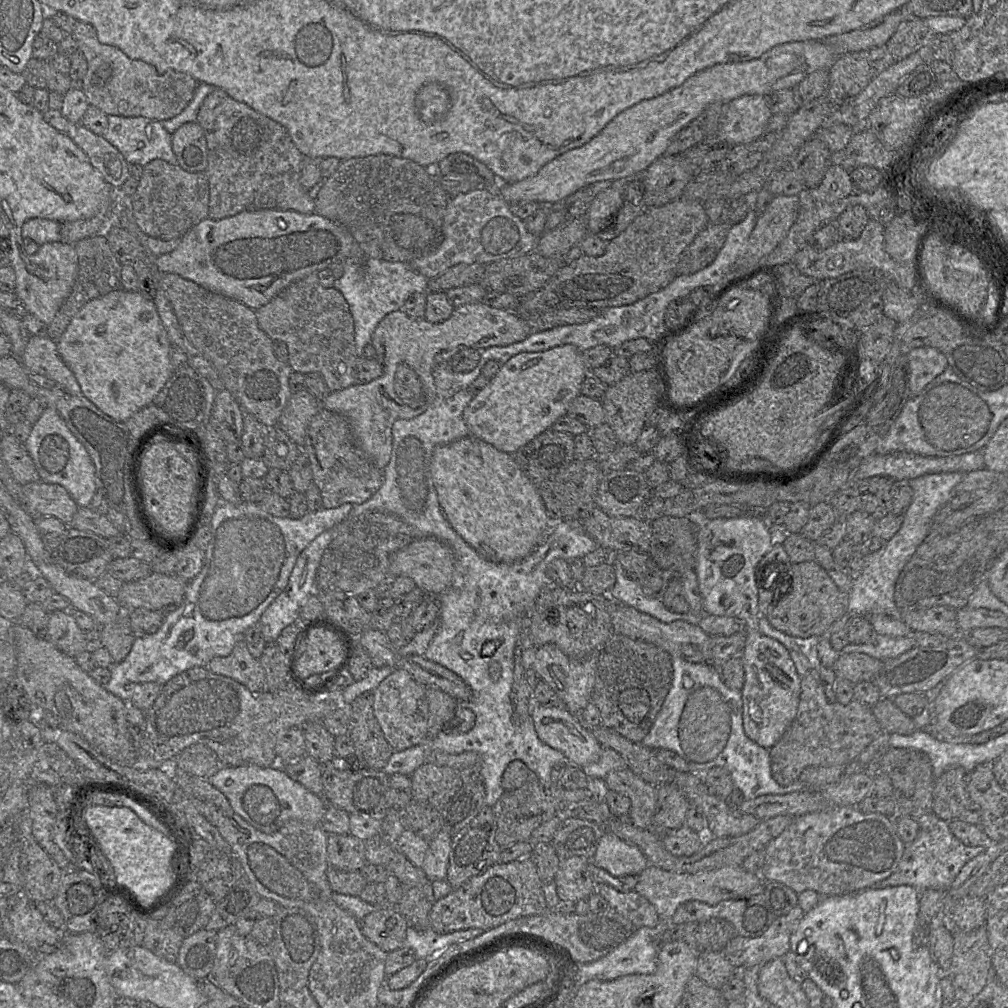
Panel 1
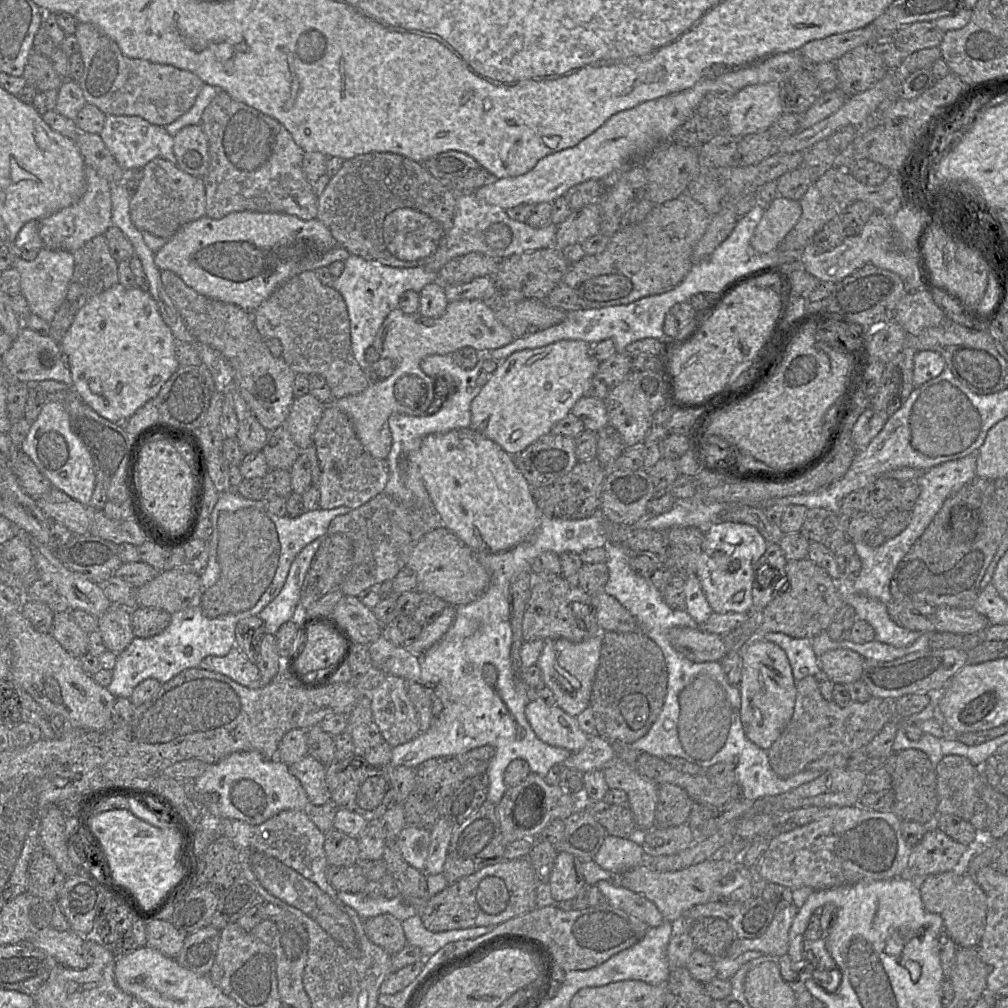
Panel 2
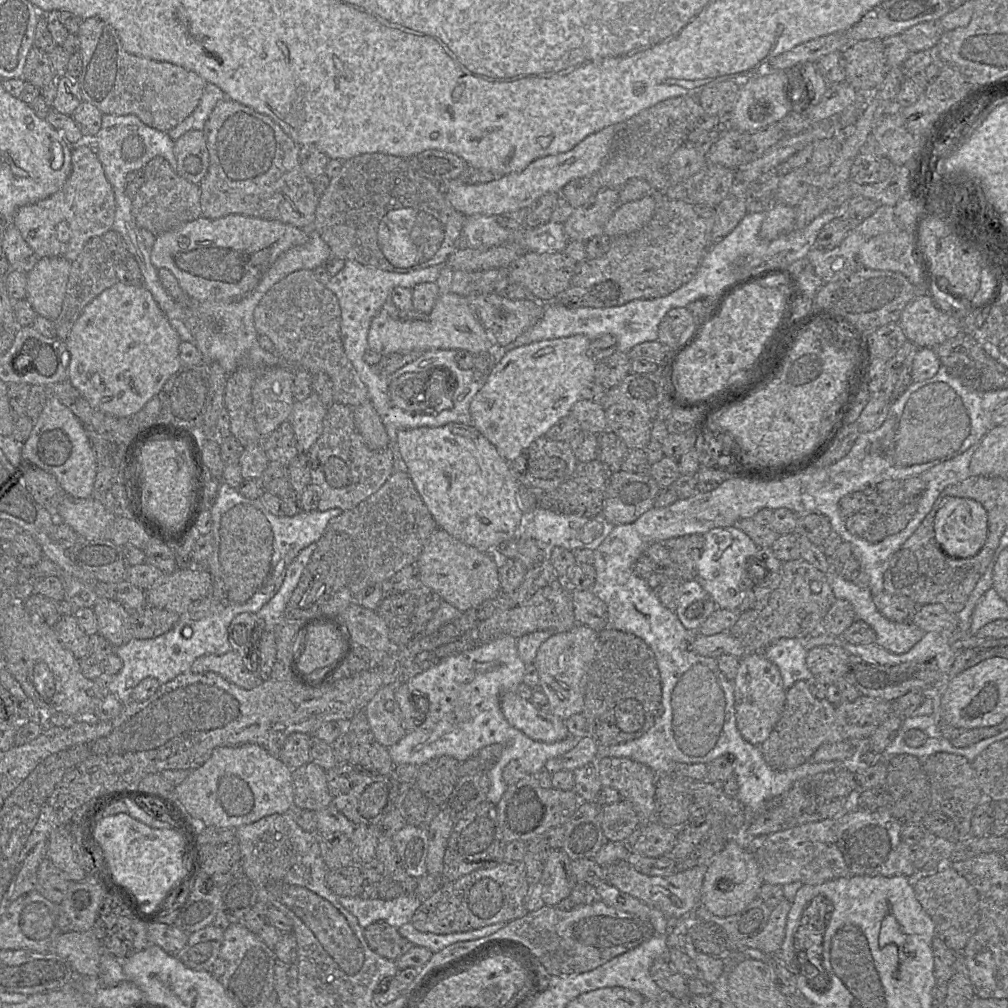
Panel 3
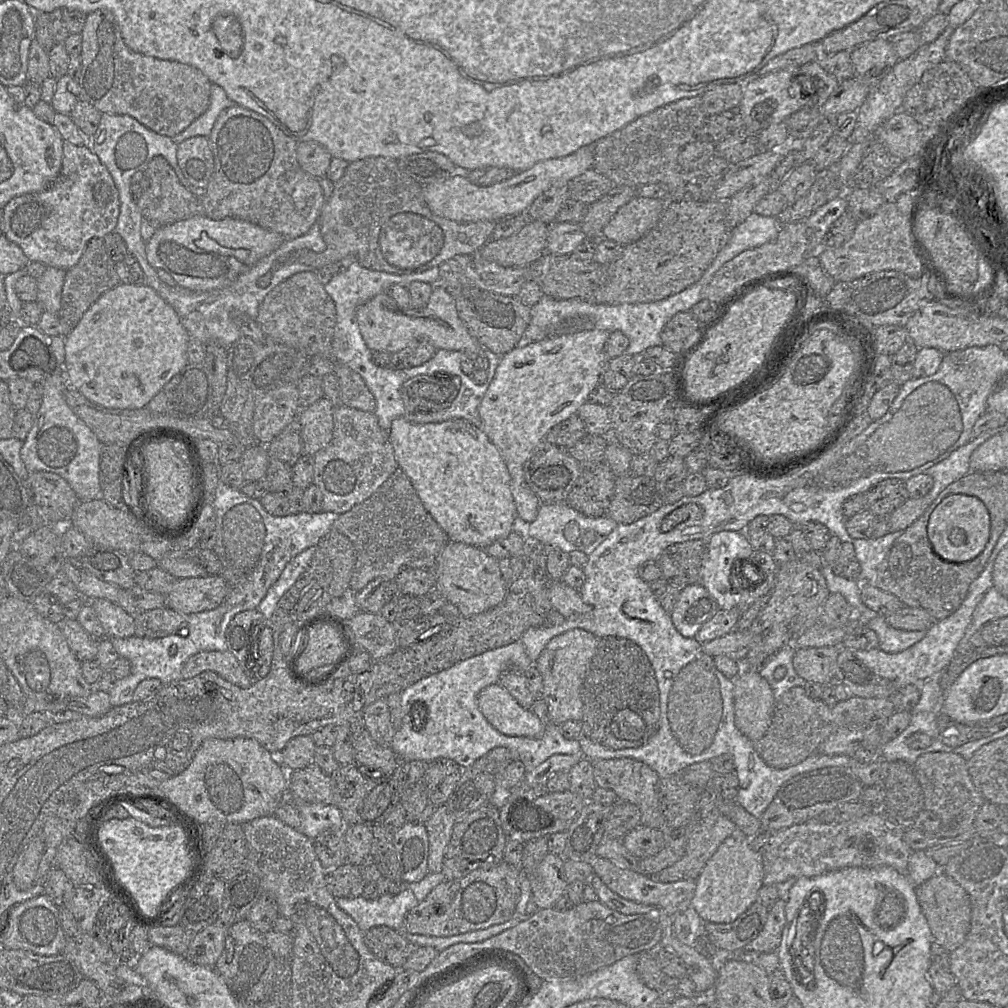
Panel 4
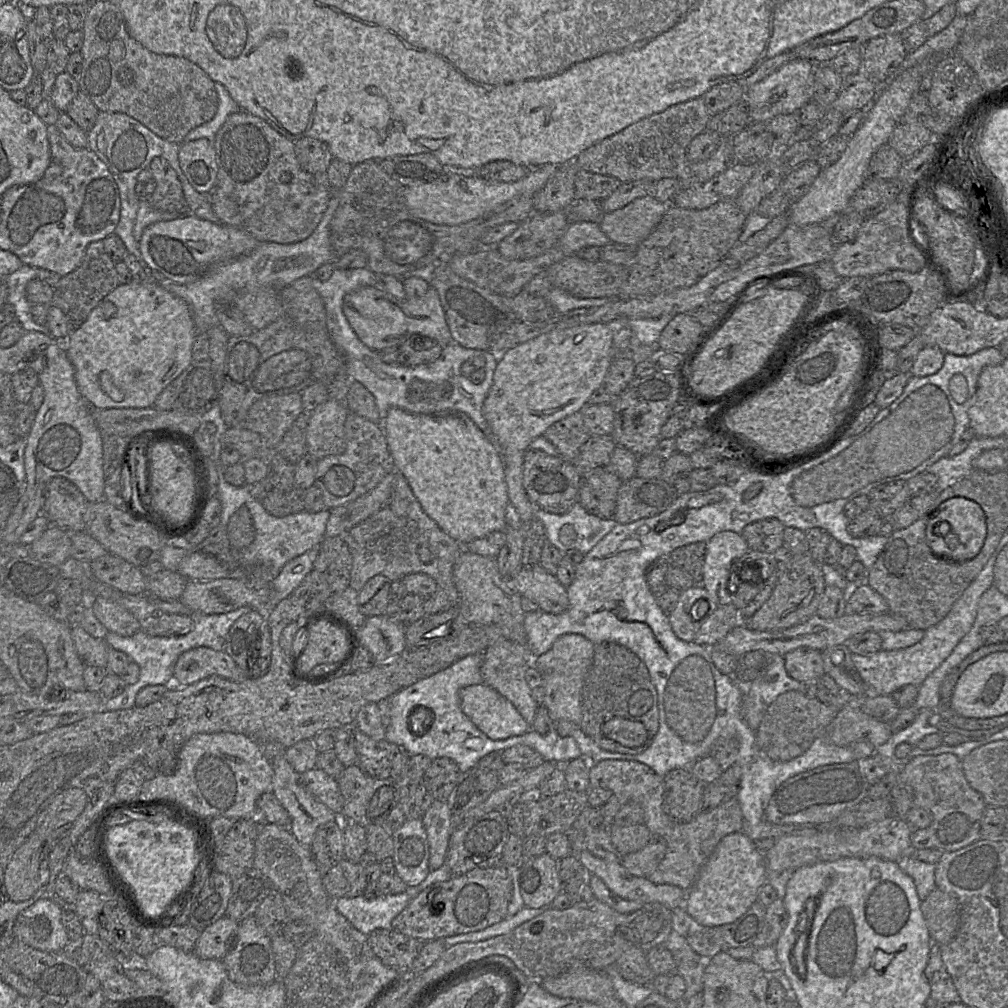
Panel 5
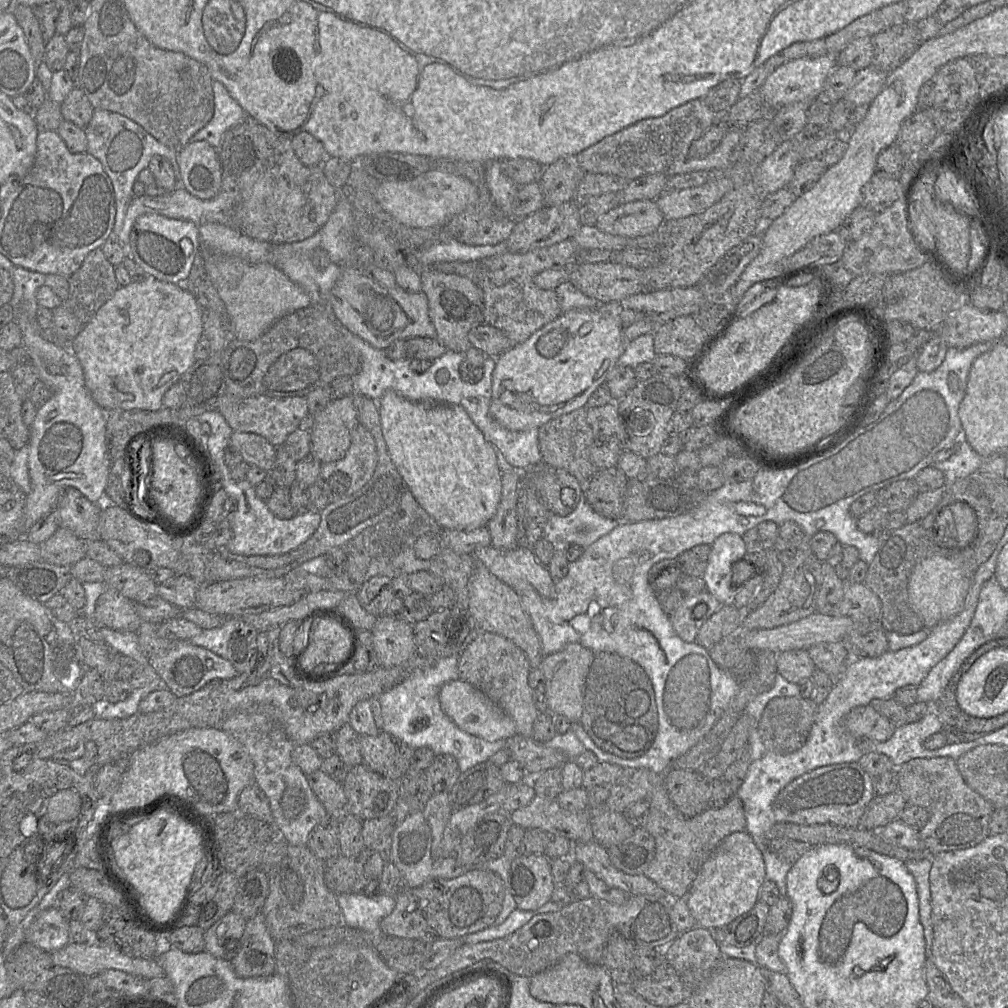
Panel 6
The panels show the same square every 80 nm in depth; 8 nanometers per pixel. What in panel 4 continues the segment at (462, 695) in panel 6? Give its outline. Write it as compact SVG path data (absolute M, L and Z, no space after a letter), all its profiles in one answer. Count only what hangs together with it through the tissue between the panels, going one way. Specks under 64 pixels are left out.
M499 683L482 689L477 700L487 721L502 734L538 737L546 728L532 710L523 708Z

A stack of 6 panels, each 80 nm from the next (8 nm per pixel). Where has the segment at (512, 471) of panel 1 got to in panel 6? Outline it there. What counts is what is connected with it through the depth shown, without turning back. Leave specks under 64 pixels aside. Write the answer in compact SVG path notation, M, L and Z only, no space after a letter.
M393 390L378 401L382 435L389 456L418 504L443 529L474 530L487 526L501 499L501 471L494 446L473 423L465 409L439 401L408 400Z

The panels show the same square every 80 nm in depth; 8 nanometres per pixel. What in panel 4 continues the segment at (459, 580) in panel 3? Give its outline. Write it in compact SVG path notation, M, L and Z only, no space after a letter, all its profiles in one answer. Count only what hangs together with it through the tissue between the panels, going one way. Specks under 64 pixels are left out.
M449 541L436 561L433 573L436 587L454 604L461 616L471 616L498 605L506 596L508 585L499 569L498 559L489 555L485 548L462 542Z

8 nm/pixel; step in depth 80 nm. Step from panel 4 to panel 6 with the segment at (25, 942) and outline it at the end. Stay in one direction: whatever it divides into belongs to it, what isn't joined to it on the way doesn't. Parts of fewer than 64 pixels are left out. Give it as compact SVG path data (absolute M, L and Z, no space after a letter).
M56 906L49 908L27 927L26 941L46 952L57 951L70 943L69 920Z

